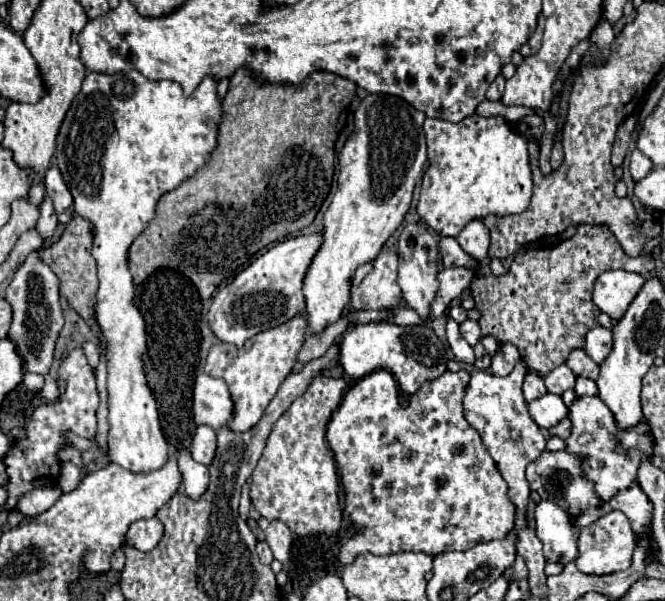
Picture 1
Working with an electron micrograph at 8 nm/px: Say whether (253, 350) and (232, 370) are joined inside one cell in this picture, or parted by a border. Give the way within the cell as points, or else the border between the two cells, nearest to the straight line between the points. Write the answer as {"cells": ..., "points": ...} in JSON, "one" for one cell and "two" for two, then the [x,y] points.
{"cells":"one","points":[[244,360]]}

